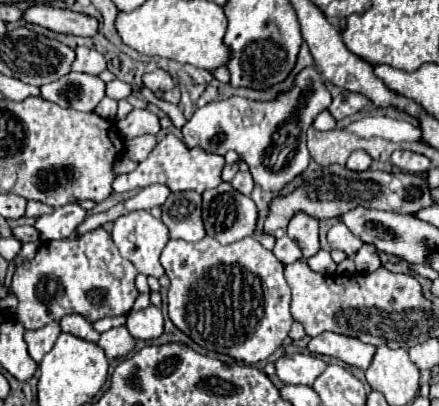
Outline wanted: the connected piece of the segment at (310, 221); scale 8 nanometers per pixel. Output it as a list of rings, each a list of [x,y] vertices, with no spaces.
[[[303,212],[295,214],[287,226],[287,236],[299,244],[305,258],[311,258],[313,254],[319,252],[317,232],[319,232],[319,220],[311,218]]]

